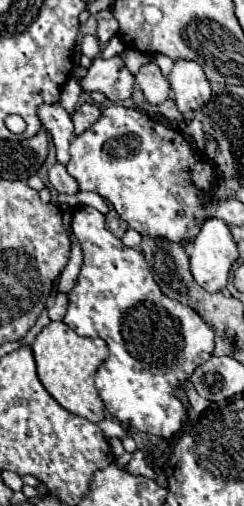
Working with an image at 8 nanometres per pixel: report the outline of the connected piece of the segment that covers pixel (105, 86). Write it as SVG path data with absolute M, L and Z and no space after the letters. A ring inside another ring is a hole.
M93 58L91 68L87 70L87 76L79 82L85 92L103 92L111 102L121 102L131 98L135 76L125 66L123 58Z

